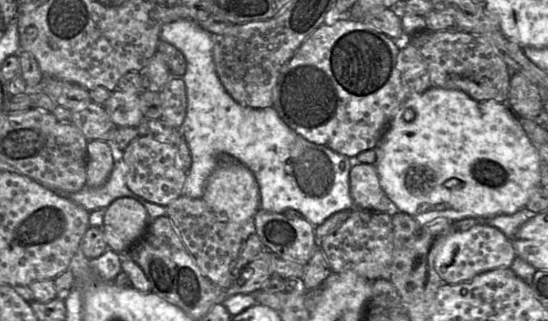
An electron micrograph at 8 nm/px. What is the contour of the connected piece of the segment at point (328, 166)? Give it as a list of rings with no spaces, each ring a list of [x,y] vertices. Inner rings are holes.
[[[183,19],[162,26],[160,39],[178,48],[186,59],[183,76],[187,94],[187,112],[180,132],[192,158],[182,195],[203,197],[207,180],[217,169],[220,155],[230,155],[254,175],[263,210],[282,213],[291,208],[318,226],[333,214],[353,210],[350,194],[350,170],[359,161],[314,144],[289,128],[271,106],[252,108],[234,100],[224,88],[213,60],[214,36],[198,22]]]

